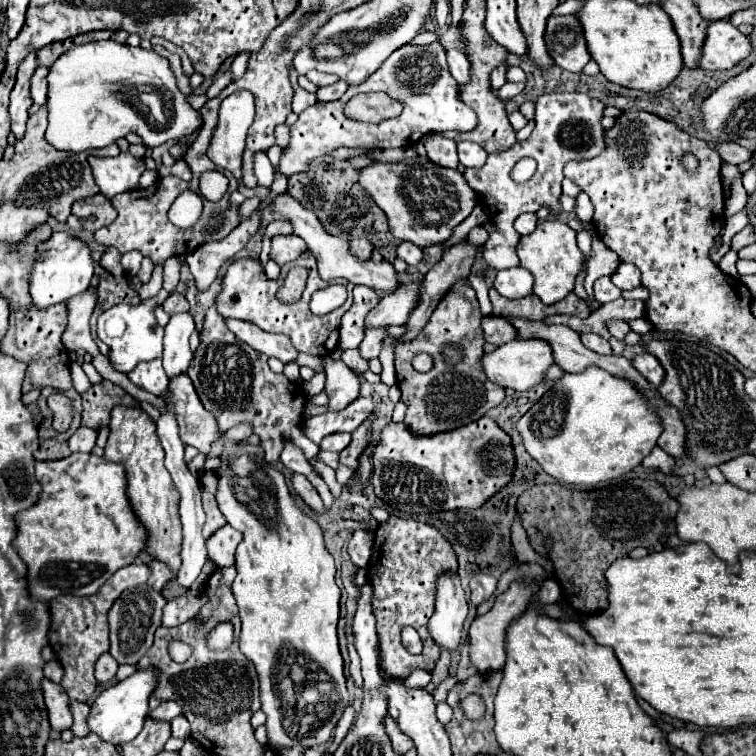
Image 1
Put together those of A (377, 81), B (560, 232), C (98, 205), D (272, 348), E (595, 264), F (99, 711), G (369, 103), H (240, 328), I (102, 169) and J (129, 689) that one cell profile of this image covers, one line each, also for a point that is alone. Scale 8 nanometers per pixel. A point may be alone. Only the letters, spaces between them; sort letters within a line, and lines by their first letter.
A
B
C
D H
E
F J
G
I

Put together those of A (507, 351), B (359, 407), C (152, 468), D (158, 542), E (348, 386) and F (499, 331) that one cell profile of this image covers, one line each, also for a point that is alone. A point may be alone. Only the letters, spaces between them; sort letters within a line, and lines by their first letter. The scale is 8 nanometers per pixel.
A
B
C D
E
F

